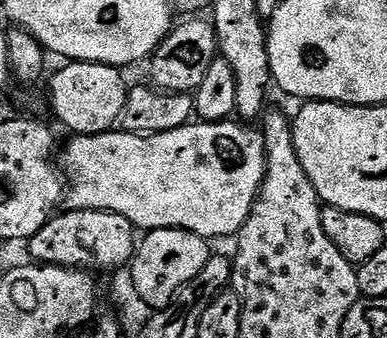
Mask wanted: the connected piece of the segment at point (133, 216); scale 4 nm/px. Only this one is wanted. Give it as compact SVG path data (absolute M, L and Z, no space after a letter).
M228 119L188 123L168 133L144 135L112 131L88 137L72 136L72 141L61 149L61 169L69 182L66 204L71 209L96 209L125 215L125 219L139 231L188 229L193 235L208 239L234 238L253 211L267 166L263 134L258 128L251 128L255 127Z

